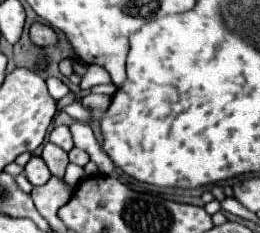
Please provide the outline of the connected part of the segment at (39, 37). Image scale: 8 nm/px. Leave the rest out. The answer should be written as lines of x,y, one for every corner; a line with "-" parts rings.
38,22
32,24
32,28
30,28
30,38
32,38
32,42
34,42
36,46
50,46
50,44
56,42
54,30
48,28
48,26
42,26
42,24
38,24

